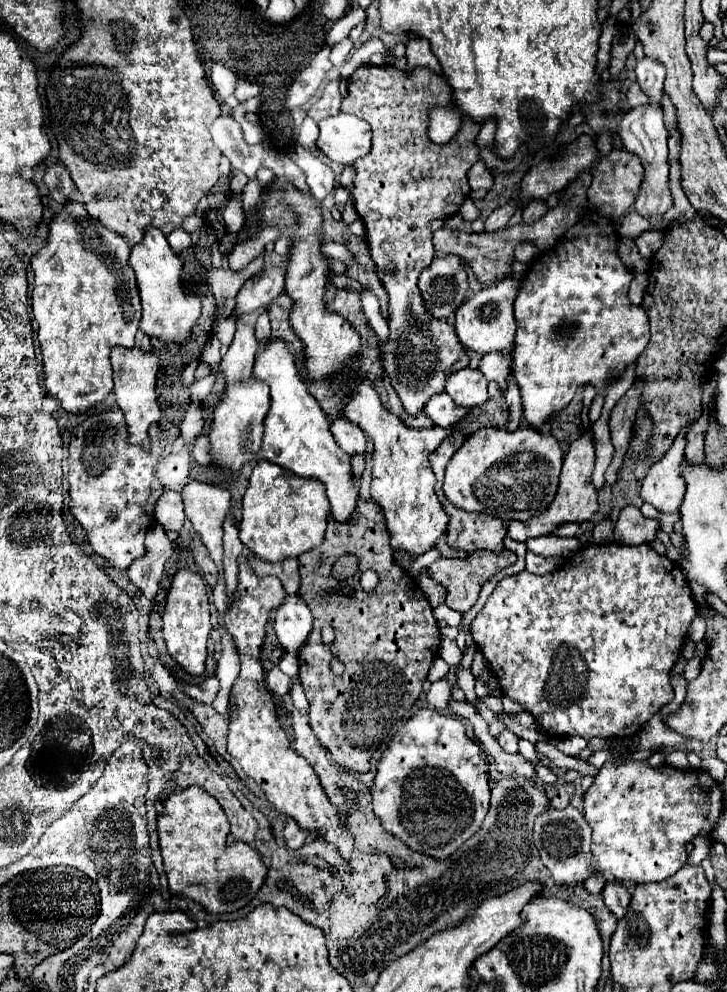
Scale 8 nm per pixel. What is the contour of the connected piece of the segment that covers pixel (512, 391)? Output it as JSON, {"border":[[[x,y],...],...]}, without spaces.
{"border":[[[513,373],[507,375],[507,387],[505,387],[505,403],[509,405],[509,409],[513,411],[521,411],[521,395],[519,395],[519,387],[513,379]]]}

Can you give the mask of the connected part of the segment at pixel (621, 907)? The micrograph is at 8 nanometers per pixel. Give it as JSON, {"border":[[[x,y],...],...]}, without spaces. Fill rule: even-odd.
{"border":[[[607,881],[605,889],[603,889],[603,901],[617,919],[623,919],[625,911],[629,909],[629,903],[631,903],[631,893],[619,881]]]}

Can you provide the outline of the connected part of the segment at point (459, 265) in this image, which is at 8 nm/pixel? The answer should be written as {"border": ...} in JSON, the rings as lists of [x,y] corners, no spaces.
{"border":[[[445,255],[433,259],[419,277],[419,291],[429,315],[435,319],[451,317],[465,301],[467,293],[465,265],[457,255]]]}

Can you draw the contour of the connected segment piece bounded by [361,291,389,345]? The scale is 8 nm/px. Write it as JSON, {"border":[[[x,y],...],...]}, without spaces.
{"border":[[[363,291],[361,303],[363,303],[363,311],[365,311],[365,317],[367,317],[371,329],[375,331],[375,335],[379,337],[379,343],[383,345],[385,337],[389,337],[389,327],[387,327],[387,319],[383,317],[383,313],[379,309],[377,297],[371,291]]]}

